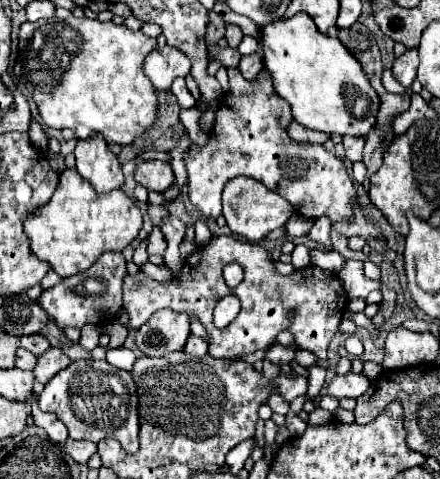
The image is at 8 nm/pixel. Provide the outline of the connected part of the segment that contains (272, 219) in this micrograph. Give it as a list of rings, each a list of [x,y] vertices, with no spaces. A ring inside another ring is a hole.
[[[236,176],[234,180],[230,180],[226,184],[224,194],[222,194],[222,206],[224,206],[222,214],[224,214],[230,230],[234,234],[244,236],[250,242],[258,242],[258,240],[266,238],[272,230],[284,226],[288,222],[288,218],[294,214],[292,204],[288,200],[284,200],[270,188],[264,188],[262,182],[248,178],[248,176]]]

